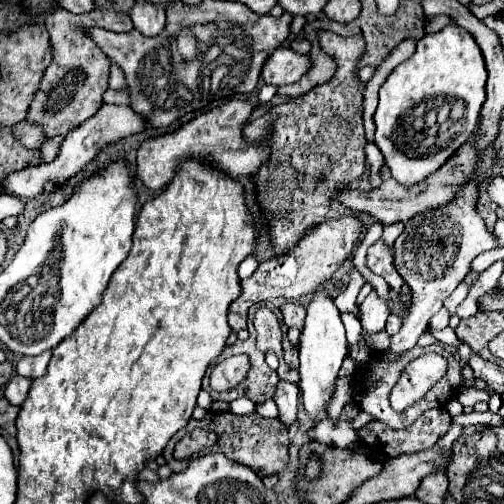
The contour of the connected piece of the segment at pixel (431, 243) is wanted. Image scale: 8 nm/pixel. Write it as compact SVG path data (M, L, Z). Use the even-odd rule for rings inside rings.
M471 176L471 180L467 180L461 186L461 192L457 198L453 198L449 204L441 208L433 208L429 212L423 212L421 216L413 216L413 220L407 220L403 234L395 240L393 264L399 276L405 280L405 284L413 292L413 304L403 320L401 330L391 336L391 346L387 352L389 362L395 360L401 352L417 344L417 338L429 326L431 316L439 312L439 308L443 306L443 300L467 276L473 258L497 246L497 240L487 230L483 218L477 212L477 200L479 200L477 176Z

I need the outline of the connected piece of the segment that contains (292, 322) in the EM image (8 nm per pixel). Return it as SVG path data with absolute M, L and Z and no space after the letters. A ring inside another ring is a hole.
M287 302L287 304L281 306L281 314L283 314L283 322L285 322L287 326L303 328L305 306L301 306L301 304L293 304L293 302Z

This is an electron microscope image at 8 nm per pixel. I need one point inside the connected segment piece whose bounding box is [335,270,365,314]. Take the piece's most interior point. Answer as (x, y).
(346, 300)

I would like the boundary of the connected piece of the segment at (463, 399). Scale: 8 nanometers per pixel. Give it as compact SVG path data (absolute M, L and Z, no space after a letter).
M461 387L458 391L457 398L459 402L466 406L474 406L478 402L488 402L490 395L482 390L477 390L473 387Z

